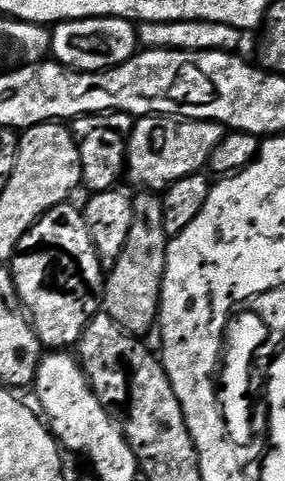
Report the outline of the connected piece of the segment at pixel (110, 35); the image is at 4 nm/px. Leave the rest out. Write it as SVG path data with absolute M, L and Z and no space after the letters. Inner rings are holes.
M87 17L77 21L61 21L51 30L51 34L51 56L67 69L76 69L80 73L100 73L104 69L117 69L138 52L137 26L124 17Z

